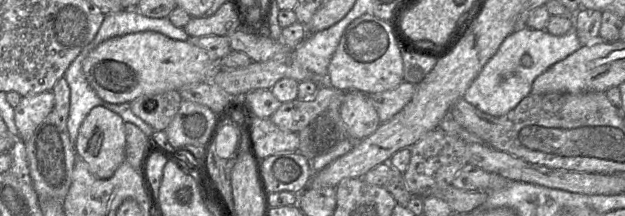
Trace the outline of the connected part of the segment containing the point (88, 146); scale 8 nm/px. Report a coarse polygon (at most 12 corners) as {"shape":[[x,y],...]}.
{"shape":[[105,107],[82,122],[76,153],[100,179],[125,161],[125,122]]}

